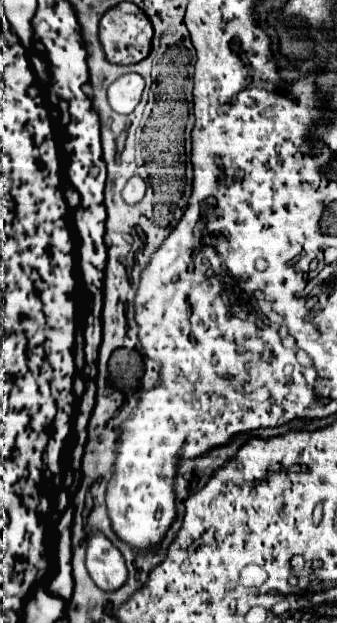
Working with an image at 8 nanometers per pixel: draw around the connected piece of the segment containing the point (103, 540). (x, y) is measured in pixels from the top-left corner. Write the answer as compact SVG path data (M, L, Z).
M100 530L92 532L86 540L86 568L102 590L118 590L128 576L124 556Z

